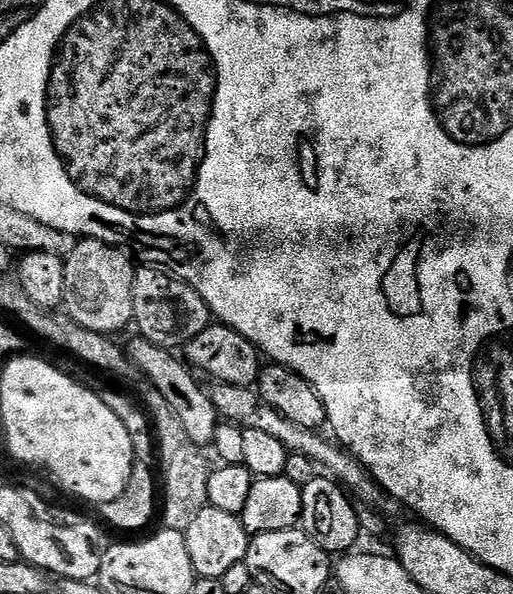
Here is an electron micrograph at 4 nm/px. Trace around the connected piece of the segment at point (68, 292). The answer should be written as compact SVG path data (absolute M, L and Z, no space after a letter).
M94 238L78 241L70 254L64 255L65 271L63 288L65 289L64 313L75 324L90 329L91 332L108 336L116 335L116 330L127 327L133 321L133 271L135 262L124 249L108 246Z

